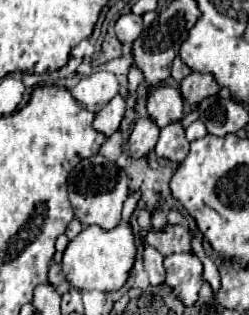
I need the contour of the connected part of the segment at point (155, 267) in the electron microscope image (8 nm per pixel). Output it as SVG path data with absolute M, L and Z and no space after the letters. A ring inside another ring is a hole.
M145 247L145 253L143 253L143 261L145 261L145 271L149 275L149 281L151 285L163 285L165 283L165 267L163 267L163 255L153 249L153 247Z

